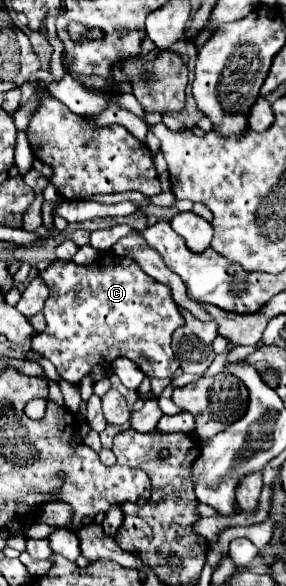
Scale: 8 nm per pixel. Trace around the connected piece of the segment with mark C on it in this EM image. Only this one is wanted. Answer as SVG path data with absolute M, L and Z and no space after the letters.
M114 254L98 256L94 264L88 266L62 264L60 260L54 260L46 270L40 272L40 278L48 284L50 290L48 300L44 304L46 330L32 338L30 348L42 354L44 358L48 358L56 366L62 380L70 384L78 384L84 376L90 374L90 370L96 364L104 366L106 362L110 366L118 356L132 360L148 378L172 376L178 370L180 362L176 360L170 342L172 342L172 332L184 326L184 318L178 306L174 306L170 288L152 280L134 260L120 258Z

